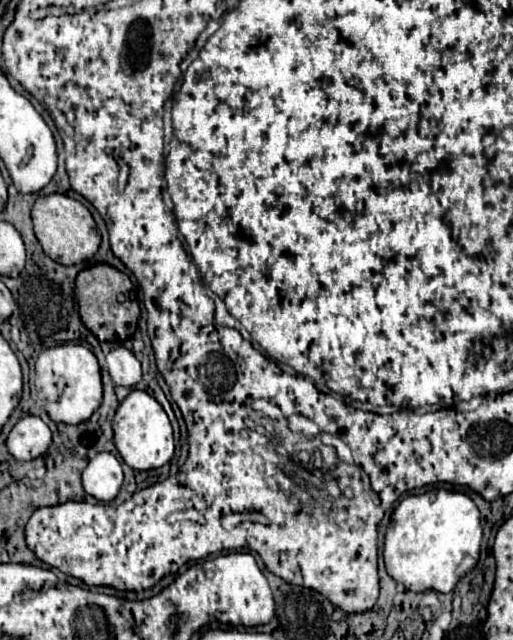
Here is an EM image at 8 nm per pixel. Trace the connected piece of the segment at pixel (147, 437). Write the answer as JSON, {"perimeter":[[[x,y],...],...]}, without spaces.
{"perimeter":[[[131,390],[121,402],[112,421],[114,444],[121,458],[135,470],[161,468],[174,456],[173,428],[163,406],[143,390]]]}

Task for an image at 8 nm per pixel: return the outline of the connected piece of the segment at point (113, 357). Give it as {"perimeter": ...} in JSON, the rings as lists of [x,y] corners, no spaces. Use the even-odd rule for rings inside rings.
{"perimeter":[[[119,346],[107,354],[107,370],[119,386],[135,386],[143,376],[141,362],[125,346]]]}

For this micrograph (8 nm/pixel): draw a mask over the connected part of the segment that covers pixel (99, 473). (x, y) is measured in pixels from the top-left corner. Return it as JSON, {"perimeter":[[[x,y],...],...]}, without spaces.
{"perimeter":[[[111,452],[97,454],[83,472],[83,488],[101,502],[111,502],[123,484],[123,470]]]}

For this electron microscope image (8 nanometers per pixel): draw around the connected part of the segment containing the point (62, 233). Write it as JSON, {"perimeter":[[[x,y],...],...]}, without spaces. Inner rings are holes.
{"perimeter":[[[49,194],[49,196],[39,196],[33,204],[31,210],[33,226],[35,226],[35,236],[39,244],[43,246],[45,254],[53,258],[59,264],[79,264],[87,258],[91,258],[101,244],[101,234],[97,230],[97,224],[91,216],[91,212],[75,198],[69,198],[65,194]]]}

